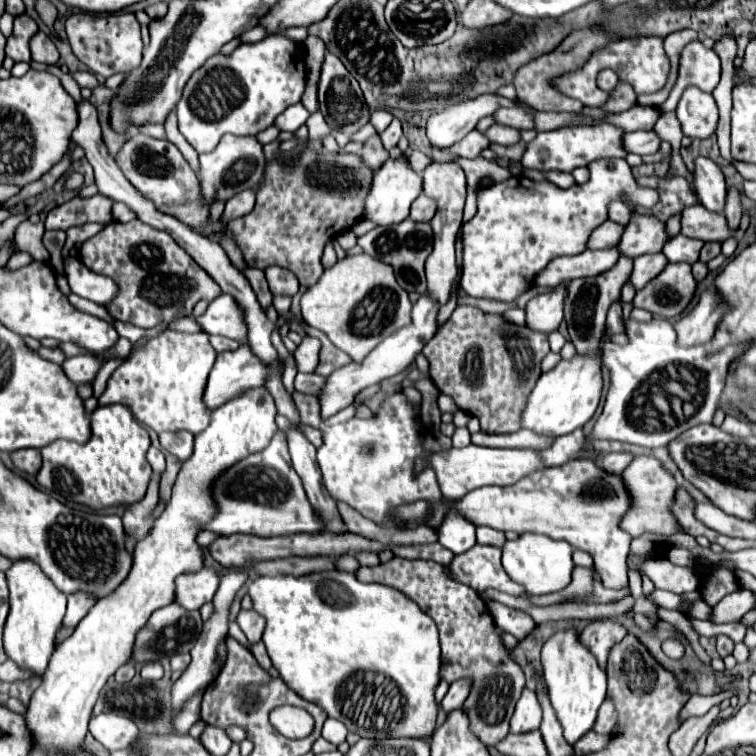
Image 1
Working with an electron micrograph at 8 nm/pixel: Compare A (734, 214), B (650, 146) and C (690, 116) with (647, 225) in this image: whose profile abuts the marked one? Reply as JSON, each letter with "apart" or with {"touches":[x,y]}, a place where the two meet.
{"A":"apart","B":"apart","C":"apart"}

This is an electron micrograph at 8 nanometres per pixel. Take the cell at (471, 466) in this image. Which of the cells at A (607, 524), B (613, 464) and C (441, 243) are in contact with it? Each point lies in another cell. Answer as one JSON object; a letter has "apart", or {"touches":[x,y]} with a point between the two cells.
{"A":{"touches":[498,485]},"B":"apart","C":"apart"}

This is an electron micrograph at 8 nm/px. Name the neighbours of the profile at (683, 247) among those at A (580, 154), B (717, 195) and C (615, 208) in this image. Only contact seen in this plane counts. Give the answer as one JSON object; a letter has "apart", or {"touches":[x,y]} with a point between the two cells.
{"A":"apart","B":"apart","C":"apart"}

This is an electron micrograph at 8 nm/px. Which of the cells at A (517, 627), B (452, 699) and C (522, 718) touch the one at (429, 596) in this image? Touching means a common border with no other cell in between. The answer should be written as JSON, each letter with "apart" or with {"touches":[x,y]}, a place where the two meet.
{"A":{"touches":[493,618]},"B":{"touches":[468,691]},"C":{"touches":[514,709]}}

